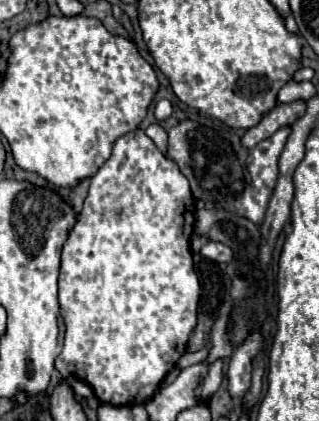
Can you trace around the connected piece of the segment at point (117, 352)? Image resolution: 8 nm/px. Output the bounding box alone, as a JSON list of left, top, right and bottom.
[55,129,201,405]

